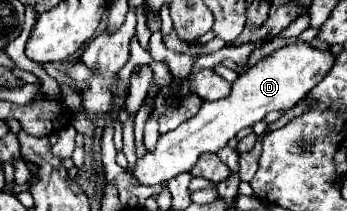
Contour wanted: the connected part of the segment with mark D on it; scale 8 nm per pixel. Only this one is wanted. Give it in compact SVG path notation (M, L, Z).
M291 43L283 49L277 49L267 59L251 67L251 71L239 75L233 81L229 97L219 101L205 101L195 117L161 135L153 151L145 151L143 157L137 157L131 175L139 185L159 185L171 181L181 173L189 173L203 153L217 153L241 129L253 127L271 111L287 111L295 107L325 77L331 67L331 51L319 51L309 43Z

